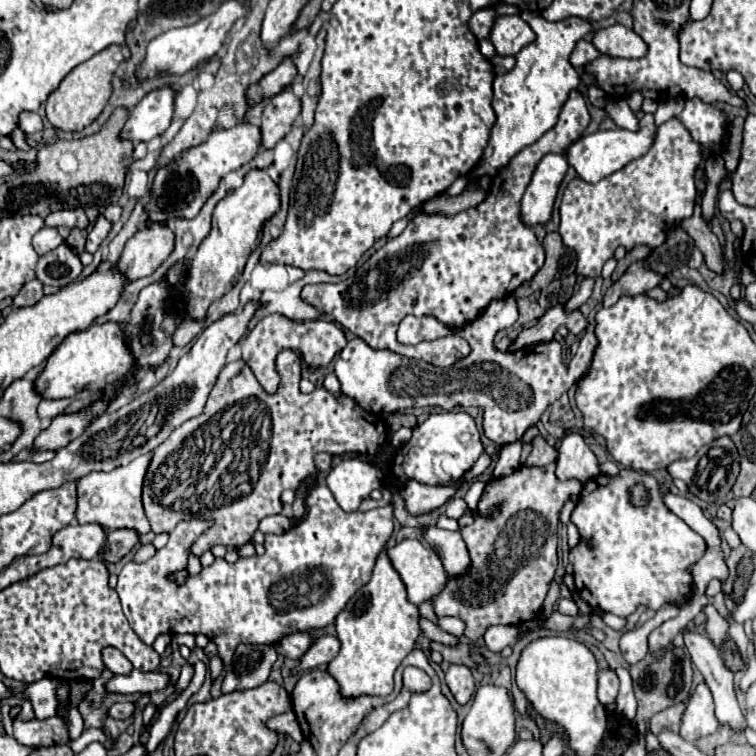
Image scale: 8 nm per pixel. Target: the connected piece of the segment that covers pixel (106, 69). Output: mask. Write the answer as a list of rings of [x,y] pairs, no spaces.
[[[109,46],[109,48],[101,50],[99,54],[95,54],[93,58],[89,58],[87,62],[75,66],[61,80],[61,84],[49,94],[49,98],[45,102],[47,120],[55,128],[61,128],[61,130],[83,130],[93,120],[97,120],[99,114],[103,112],[109,96],[111,96],[111,90],[113,90],[111,80],[115,76],[115,70],[129,56],[131,56],[131,52],[129,52],[127,46]]]

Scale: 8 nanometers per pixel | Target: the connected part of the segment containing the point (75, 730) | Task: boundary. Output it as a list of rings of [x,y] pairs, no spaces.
[[[71,706],[67,719],[69,737],[71,740],[77,739],[84,730],[84,722],[77,707]]]

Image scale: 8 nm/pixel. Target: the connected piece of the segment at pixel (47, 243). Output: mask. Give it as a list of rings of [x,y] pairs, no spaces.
[[[41,228],[33,238],[33,248],[39,256],[49,254],[59,244],[63,244],[63,238],[59,236],[59,232],[55,228]]]

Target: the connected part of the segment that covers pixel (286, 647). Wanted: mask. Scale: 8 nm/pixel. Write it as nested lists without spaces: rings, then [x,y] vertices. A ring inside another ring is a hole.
[[[297,632],[297,634],[289,634],[285,636],[279,644],[277,644],[277,652],[285,658],[291,658],[291,660],[299,660],[313,644],[313,636],[311,634],[305,634],[305,632]]]

